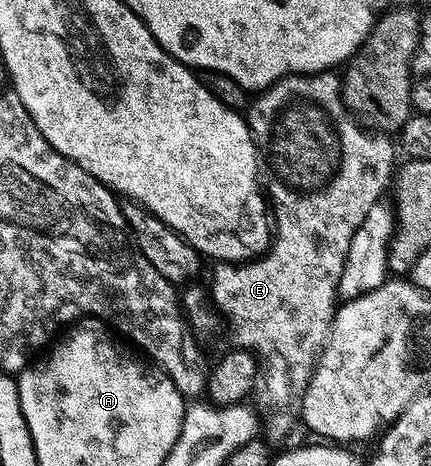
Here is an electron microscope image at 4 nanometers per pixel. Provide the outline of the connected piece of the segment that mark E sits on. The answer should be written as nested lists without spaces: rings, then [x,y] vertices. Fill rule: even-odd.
[[[321,70],[317,74],[289,74],[286,78],[277,80],[272,86],[258,95],[259,98],[250,103],[245,117],[251,133],[255,135],[255,144],[259,147],[262,157],[271,165],[271,179],[266,179],[265,190],[269,195],[269,202],[275,205],[275,226],[271,245],[266,254],[252,258],[249,262],[215,262],[211,270],[211,286],[209,296],[217,307],[218,313],[225,316],[225,322],[231,325],[231,338],[236,347],[250,350],[261,363],[261,390],[263,386],[263,402],[267,405],[267,418],[265,414],[265,430],[268,430],[275,438],[283,438],[291,430],[291,425],[297,422],[303,408],[303,397],[307,386],[311,382],[311,374],[315,371],[315,364],[319,360],[319,354],[331,334],[331,326],[335,323],[335,312],[339,297],[339,281],[341,272],[345,268],[345,256],[349,252],[349,244],[361,228],[365,216],[369,216],[369,208],[373,208],[375,202],[384,197],[383,189],[390,187],[393,182],[393,171],[396,169],[395,146],[390,142],[388,135],[383,132],[372,133],[362,121],[357,120],[356,115],[349,109],[344,96],[343,84],[338,73]]]

